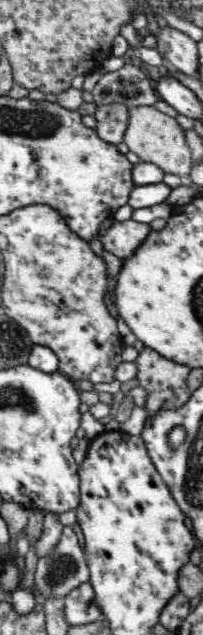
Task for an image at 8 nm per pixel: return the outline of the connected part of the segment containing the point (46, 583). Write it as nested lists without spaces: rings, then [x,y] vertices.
[[[70,526],[63,527],[51,552],[37,559],[33,580],[44,598],[63,598],[70,590],[88,582],[86,560]]]

